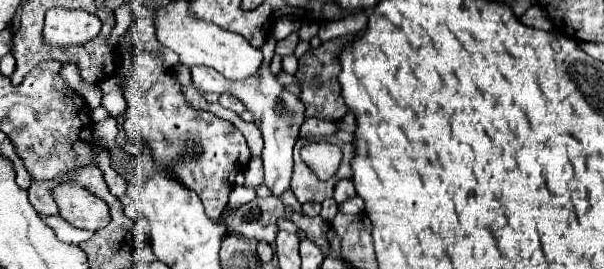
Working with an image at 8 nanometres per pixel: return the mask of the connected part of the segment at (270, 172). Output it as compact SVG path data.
M270 33L262 53L264 53L264 75L260 75L260 79L248 79L244 83L232 83L228 79L224 79L218 71L212 71L212 67L198 66L190 67L192 73L192 83L198 89L200 95L208 95L208 93L232 93L234 97L238 97L248 111L252 111L254 115L254 123L260 127L262 135L264 135L264 149L262 149L262 161L264 161L264 185L272 191L274 197L282 197L284 191L290 189L292 183L292 147L298 139L298 131L300 125L304 121L304 105L300 103L300 97L284 91L284 87L274 79L274 75L270 75L268 71L268 63L274 55L276 49L276 39Z

